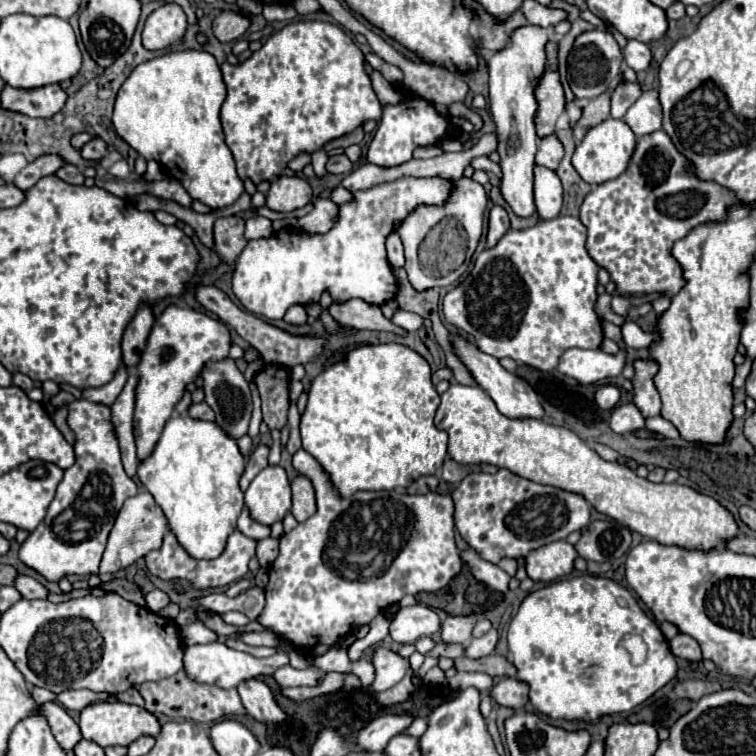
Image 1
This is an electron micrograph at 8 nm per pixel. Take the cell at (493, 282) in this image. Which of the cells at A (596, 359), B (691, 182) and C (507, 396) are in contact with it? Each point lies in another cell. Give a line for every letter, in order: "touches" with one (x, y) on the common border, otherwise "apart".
A: touches (575, 347)
B: touches (585, 242)
C: touches (486, 352)

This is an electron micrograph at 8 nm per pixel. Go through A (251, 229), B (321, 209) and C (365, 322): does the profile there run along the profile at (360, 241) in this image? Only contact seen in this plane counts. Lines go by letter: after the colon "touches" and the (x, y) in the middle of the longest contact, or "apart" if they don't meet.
A: touches (261, 238)
B: touches (320, 233)
C: touches (357, 298)

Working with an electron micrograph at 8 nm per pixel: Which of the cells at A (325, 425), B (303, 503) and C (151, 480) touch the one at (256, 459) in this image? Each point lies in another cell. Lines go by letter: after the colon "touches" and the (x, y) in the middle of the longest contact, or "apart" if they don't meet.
A: apart
B: apart
C: touches (241, 476)

